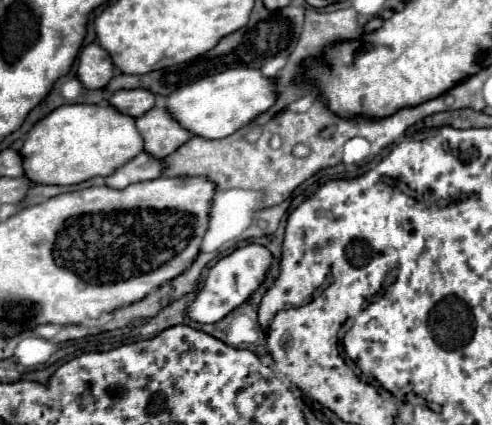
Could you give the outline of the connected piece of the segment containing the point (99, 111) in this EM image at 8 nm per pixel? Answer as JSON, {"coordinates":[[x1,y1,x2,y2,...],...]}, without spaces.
{"coordinates":[[62,105,38,121,26,135,24,147,20,155,24,159,26,177,34,183,42,185,76,185,88,181,96,175,108,177,124,165,124,161,132,161,136,153,142,153,144,141,140,141,140,133,136,133,136,119,120,113,112,105]]}

